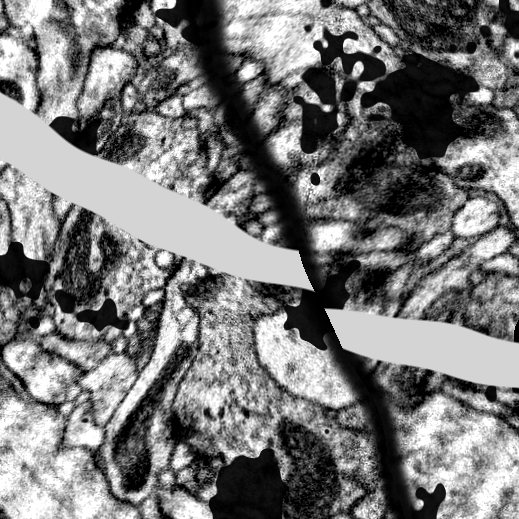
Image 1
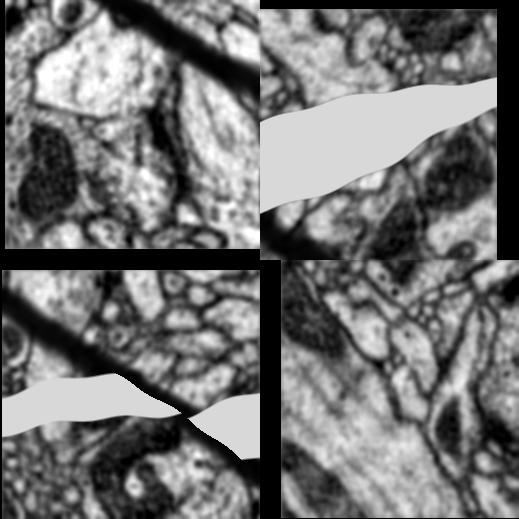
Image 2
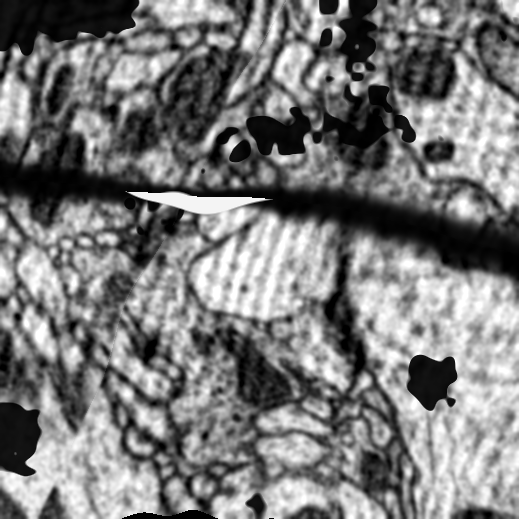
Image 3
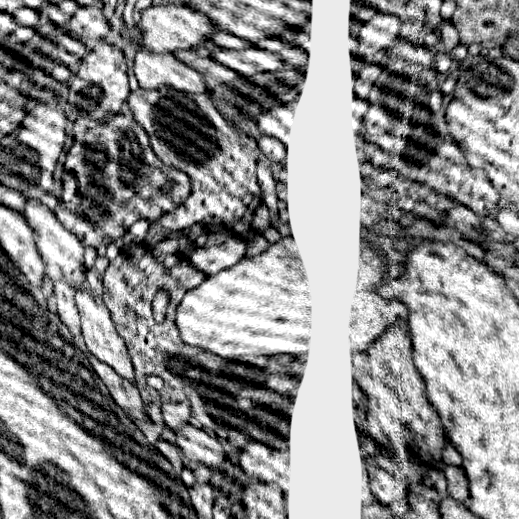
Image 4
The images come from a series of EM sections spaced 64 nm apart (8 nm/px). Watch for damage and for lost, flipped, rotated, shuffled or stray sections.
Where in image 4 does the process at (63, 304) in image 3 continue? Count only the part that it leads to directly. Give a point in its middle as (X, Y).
(62, 255)

